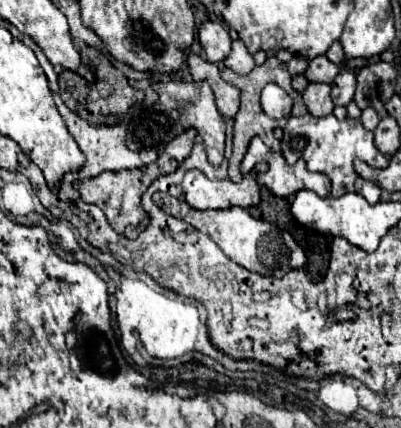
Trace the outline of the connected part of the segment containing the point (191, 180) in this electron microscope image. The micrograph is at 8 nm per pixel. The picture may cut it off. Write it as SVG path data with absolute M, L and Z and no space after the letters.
M200 170L184 176L184 198L196 210L228 210L234 206L250 208L260 204L260 188L256 172L244 176L242 182L208 180Z

